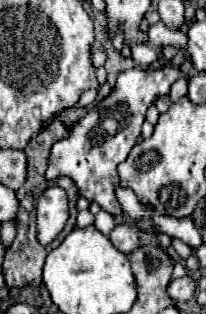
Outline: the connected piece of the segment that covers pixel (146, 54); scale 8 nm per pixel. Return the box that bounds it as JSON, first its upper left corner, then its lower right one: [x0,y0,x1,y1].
[131,44,163,69]

